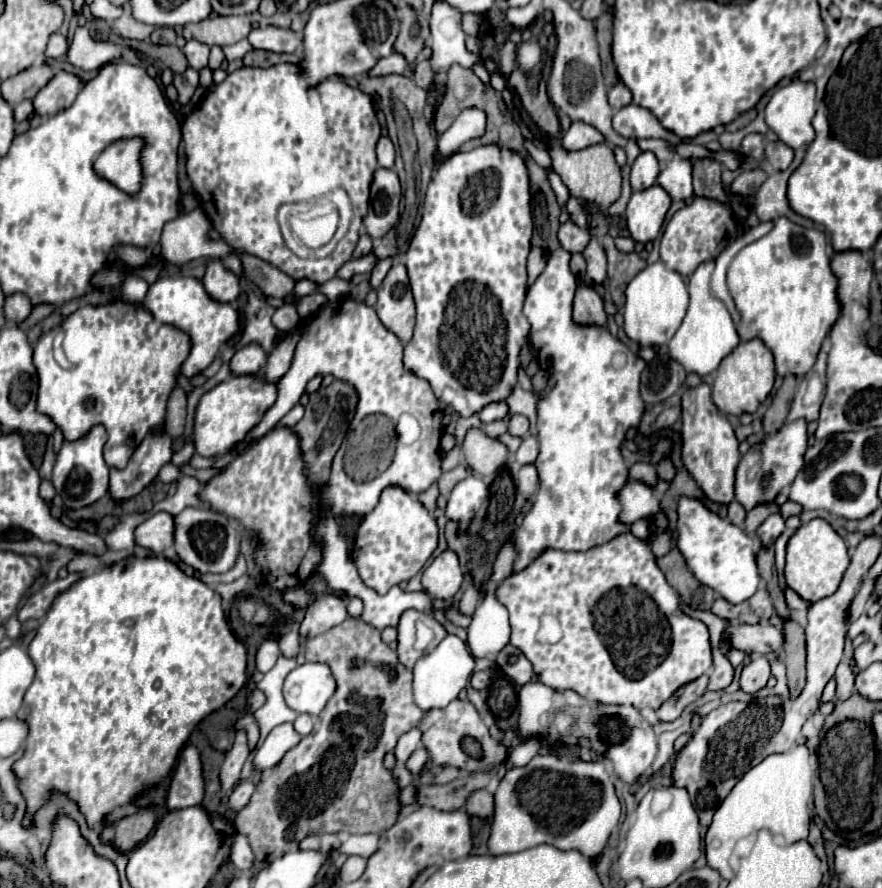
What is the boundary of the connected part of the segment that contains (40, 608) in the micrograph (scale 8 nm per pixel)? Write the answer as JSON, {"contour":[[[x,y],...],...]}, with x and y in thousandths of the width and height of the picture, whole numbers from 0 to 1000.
{"contour":[[[78,646],[76,651],[65,651],[62,655],[51,658],[44,667],[40,667],[31,680],[22,687],[22,698],[28,700],[33,696],[42,696],[46,698],[53,691],[53,685],[58,685],[58,680],[62,678],[62,671],[67,671],[67,667],[74,667],[78,660],[83,660],[87,653],[92,651],[92,646]]]}

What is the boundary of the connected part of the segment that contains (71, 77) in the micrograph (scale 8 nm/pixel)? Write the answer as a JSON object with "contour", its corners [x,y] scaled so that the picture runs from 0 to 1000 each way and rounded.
{"contour":[[[74,79],[62,81],[62,86],[53,92],[53,97],[49,97],[37,110],[40,128],[60,131],[65,126],[76,124],[83,117],[85,108],[90,106],[92,92],[94,90],[80,81]]]}

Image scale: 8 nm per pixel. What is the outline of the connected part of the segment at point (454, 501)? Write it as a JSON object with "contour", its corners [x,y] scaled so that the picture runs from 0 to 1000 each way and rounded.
{"contour":[[[529,536],[514,550],[505,581],[516,588],[529,588],[541,579],[552,559],[554,559],[552,545],[543,536]]]}

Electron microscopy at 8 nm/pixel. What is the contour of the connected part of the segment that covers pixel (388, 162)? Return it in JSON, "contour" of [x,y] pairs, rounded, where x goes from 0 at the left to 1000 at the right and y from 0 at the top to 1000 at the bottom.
{"contour":[[[432,153],[427,160],[427,182],[434,189],[446,189],[446,180],[448,180],[448,167],[441,158],[441,153]]]}

